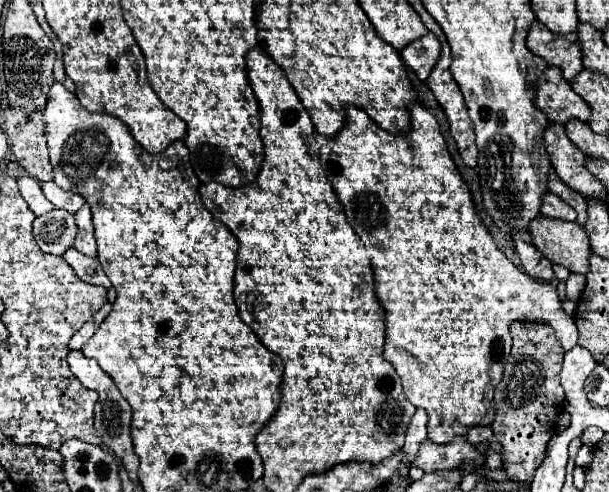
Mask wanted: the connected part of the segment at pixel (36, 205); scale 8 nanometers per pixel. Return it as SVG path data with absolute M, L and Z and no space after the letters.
M25 176L25 178L19 178L19 190L21 190L21 196L25 198L25 202L29 204L29 208L39 216L39 214L47 214L51 212L55 206L43 196L41 192L41 186L39 186L39 180L31 178L31 176Z

